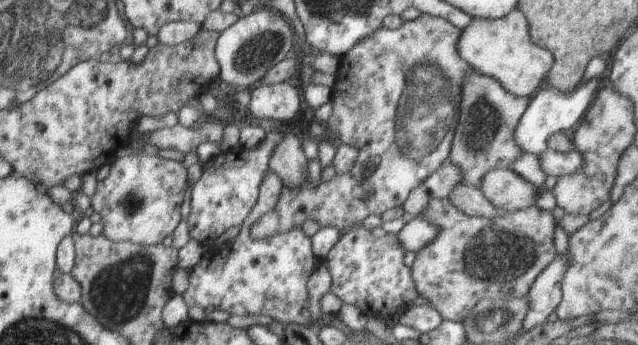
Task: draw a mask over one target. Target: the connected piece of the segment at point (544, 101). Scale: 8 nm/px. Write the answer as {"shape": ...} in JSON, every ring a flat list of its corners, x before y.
{"shape":[[588,79,581,83,572,92,560,92,554,87,540,89,532,96,527,111,520,119,519,127,515,132,515,143,527,154,540,154,548,148,548,141,556,133,569,131,578,121,581,121,599,93,599,79]]}

